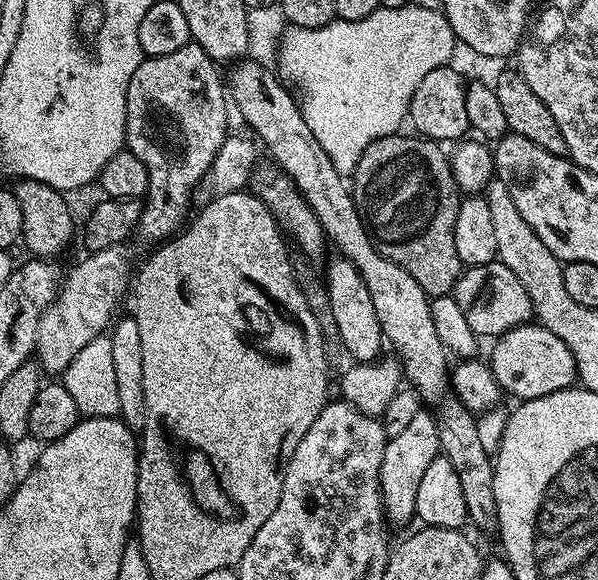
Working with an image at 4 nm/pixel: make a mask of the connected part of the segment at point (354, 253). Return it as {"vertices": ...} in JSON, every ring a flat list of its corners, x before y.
{"vertices":[[246,58,241,62,235,63,231,67,234,69,231,70,230,76,228,72,228,96,232,101,233,107,234,104,238,107,238,112,242,115,243,122,251,128,249,131,257,137,261,147,265,151,266,148,270,151,270,156,274,159,271,161,281,168,286,173,287,178,298,187,298,192,305,198,308,207,316,214,322,231,326,233,327,241,330,241,333,247,335,244,342,251,339,253,345,259,350,260,352,266,356,266,360,278,364,278,364,286,368,286,368,295,372,298,372,307,376,309,376,318,380,318,383,337,388,341,389,347,391,344,398,351,396,356,402,365,405,379,408,381,409,387,418,393,419,401,423,405,438,404,446,395,448,396,447,400,442,404,442,409,436,412,438,446,441,455,446,456,448,462,452,462,452,466,460,478,461,493,464,495,469,521,472,524,474,522,482,530,493,531,497,527,494,460,490,454,484,452,483,445,479,439,478,421,475,413,469,412,461,400,451,394,452,368,449,363,446,365,448,351,440,342,440,337,436,334,436,327,432,322,431,297,426,295,426,291,422,289,420,282,416,282,416,278,412,278,412,274,408,274,408,270,404,270,404,266,396,266,396,262,384,258,384,254,380,254,380,250,376,250,376,246,370,240,369,234,366,233,366,227,360,218,358,207,354,204,352,188,348,183,347,177,338,173,332,158,328,158,328,154,324,154,324,146,320,146,320,142,316,142,316,137,312,135,312,130,308,130,308,122,304,122,299,101,292,95,291,89,271,69,270,73,264,65,257,64,256,61,250,59]]}

